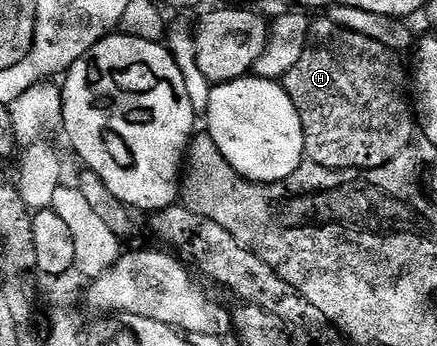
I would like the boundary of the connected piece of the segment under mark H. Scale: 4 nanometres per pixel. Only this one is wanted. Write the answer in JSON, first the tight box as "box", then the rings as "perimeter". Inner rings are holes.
{"box":[284,16,416,170],"perimeter":[[[328,16],[322,18],[315,17],[310,23],[308,32],[308,44],[304,48],[304,56],[300,56],[300,61],[292,67],[292,72],[288,72],[284,79],[284,85],[292,104],[296,104],[296,112],[300,116],[300,124],[304,132],[304,144],[306,145],[305,157],[309,161],[320,164],[329,170],[371,170],[380,168],[384,164],[391,162],[400,152],[404,152],[411,145],[414,134],[416,138],[416,119],[412,109],[412,98],[408,93],[408,70],[402,67],[402,62],[397,53],[384,44],[376,44],[376,40],[368,40],[368,36],[360,36],[360,32],[348,32],[348,28],[340,28]]]}

